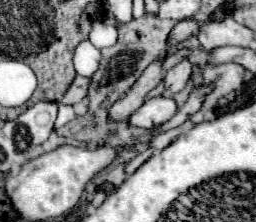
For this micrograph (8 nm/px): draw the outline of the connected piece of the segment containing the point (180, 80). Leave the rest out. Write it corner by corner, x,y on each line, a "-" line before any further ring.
183,60
181,64
177,64
175,68
171,68
167,74
165,74
165,94
175,94
175,92
181,92
187,84
191,76
191,64
189,60

